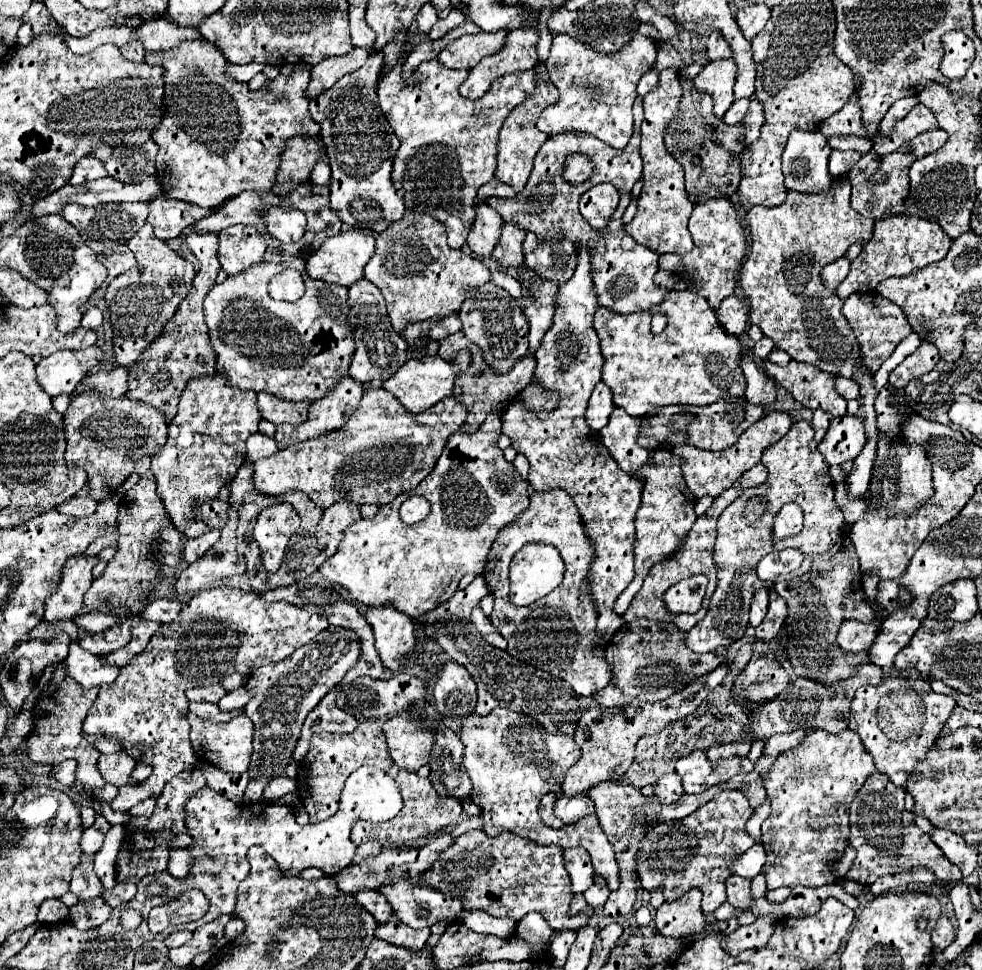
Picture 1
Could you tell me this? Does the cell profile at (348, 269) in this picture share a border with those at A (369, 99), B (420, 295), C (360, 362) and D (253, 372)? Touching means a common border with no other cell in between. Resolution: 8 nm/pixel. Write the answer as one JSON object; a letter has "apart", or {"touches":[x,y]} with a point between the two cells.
{"A":{"touches":[364,230]},"B":{"touches":[372,255]},"C":{"touches":[355,281]},"D":{"touches":[321,279]}}

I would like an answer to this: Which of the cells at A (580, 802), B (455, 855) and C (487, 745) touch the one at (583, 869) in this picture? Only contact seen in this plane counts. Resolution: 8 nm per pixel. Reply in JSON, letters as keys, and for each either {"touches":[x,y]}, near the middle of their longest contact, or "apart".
{"A":"apart","B":{"touches":[567,872]},"C":{"touches":[586,851]}}

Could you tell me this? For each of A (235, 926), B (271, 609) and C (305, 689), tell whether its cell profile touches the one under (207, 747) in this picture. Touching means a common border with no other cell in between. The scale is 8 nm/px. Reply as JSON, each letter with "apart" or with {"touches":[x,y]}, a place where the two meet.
{"A":"apart","B":{"touches":[189,738]},"C":{"touches":[253,737]}}

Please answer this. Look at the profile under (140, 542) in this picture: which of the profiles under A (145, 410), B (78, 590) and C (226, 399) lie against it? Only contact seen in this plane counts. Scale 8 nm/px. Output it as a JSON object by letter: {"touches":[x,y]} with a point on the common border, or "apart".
{"A":{"touches":[139,459]},"B":{"touches":[85,593]},"C":{"touches":[158,492]}}

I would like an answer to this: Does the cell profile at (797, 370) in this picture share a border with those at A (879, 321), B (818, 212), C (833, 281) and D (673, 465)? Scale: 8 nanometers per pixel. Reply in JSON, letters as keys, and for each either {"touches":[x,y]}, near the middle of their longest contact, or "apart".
{"A":"apart","B":{"touches":[814,365]},"C":"apart","D":"apart"}

